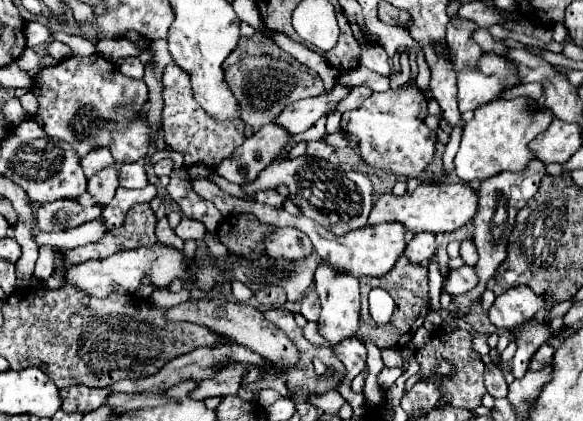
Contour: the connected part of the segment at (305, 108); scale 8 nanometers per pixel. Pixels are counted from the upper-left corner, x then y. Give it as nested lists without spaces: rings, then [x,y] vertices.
[[[335,84],[329,92],[321,92],[319,96],[297,100],[295,104],[289,104],[283,110],[283,116],[279,116],[275,122],[283,128],[287,128],[291,134],[301,134],[315,124],[325,112],[331,112],[337,108],[337,104],[347,98],[351,92],[351,86],[341,86]]]

